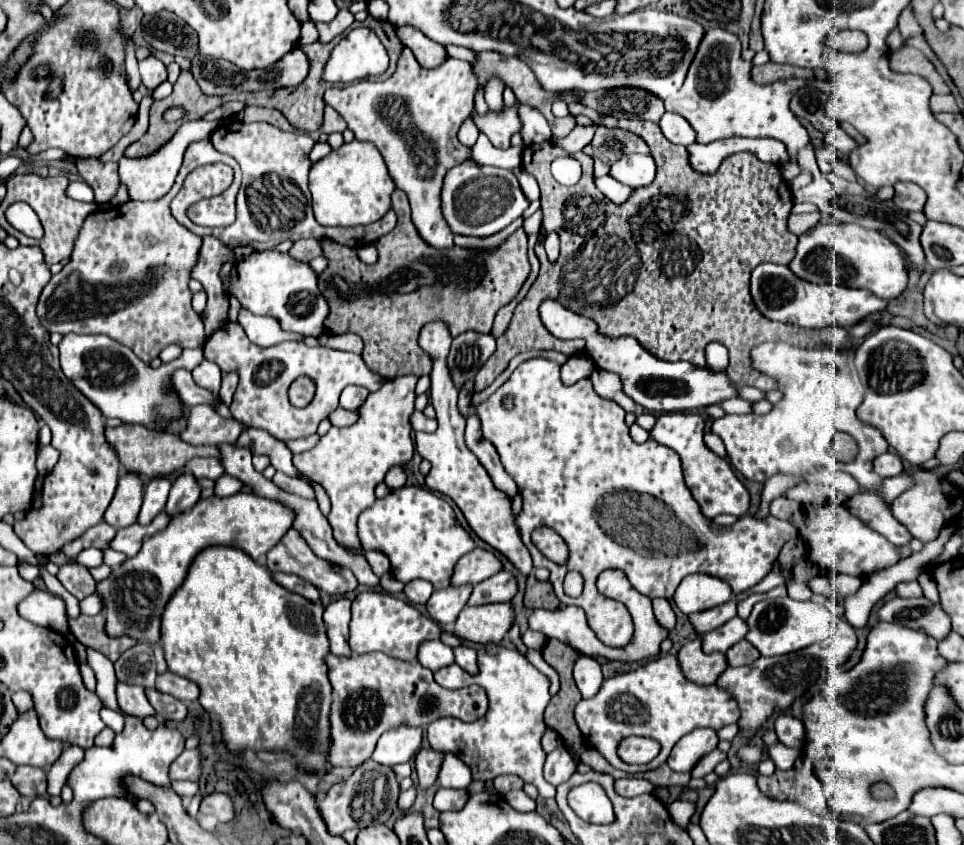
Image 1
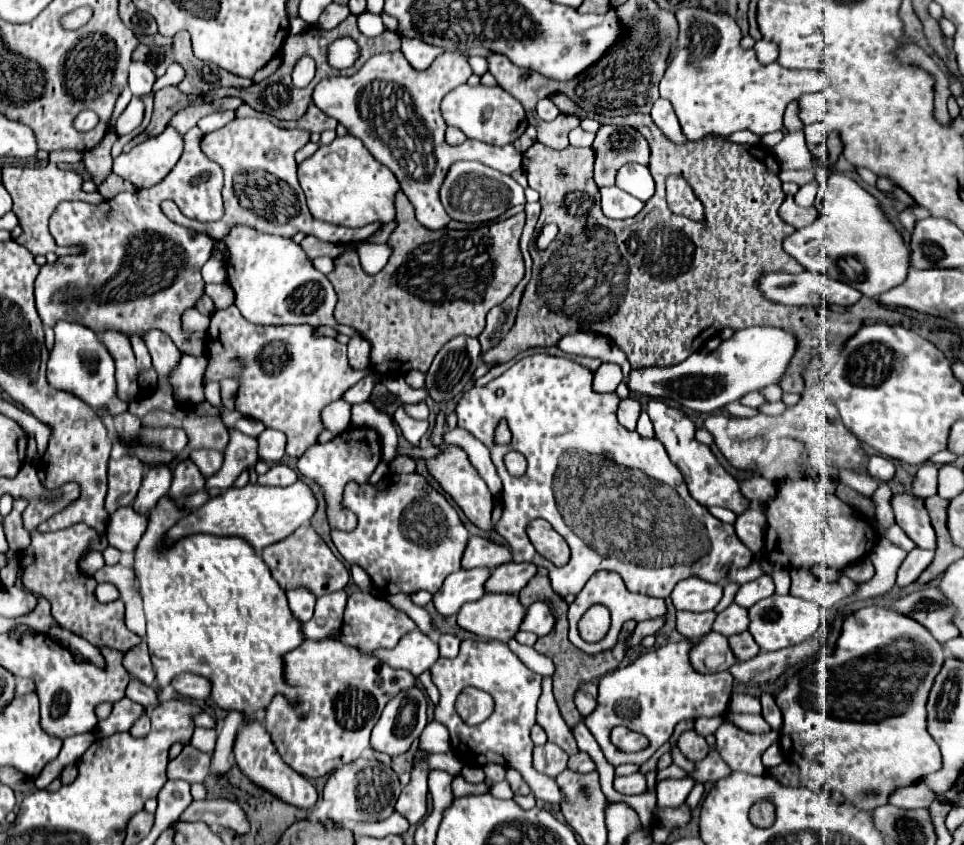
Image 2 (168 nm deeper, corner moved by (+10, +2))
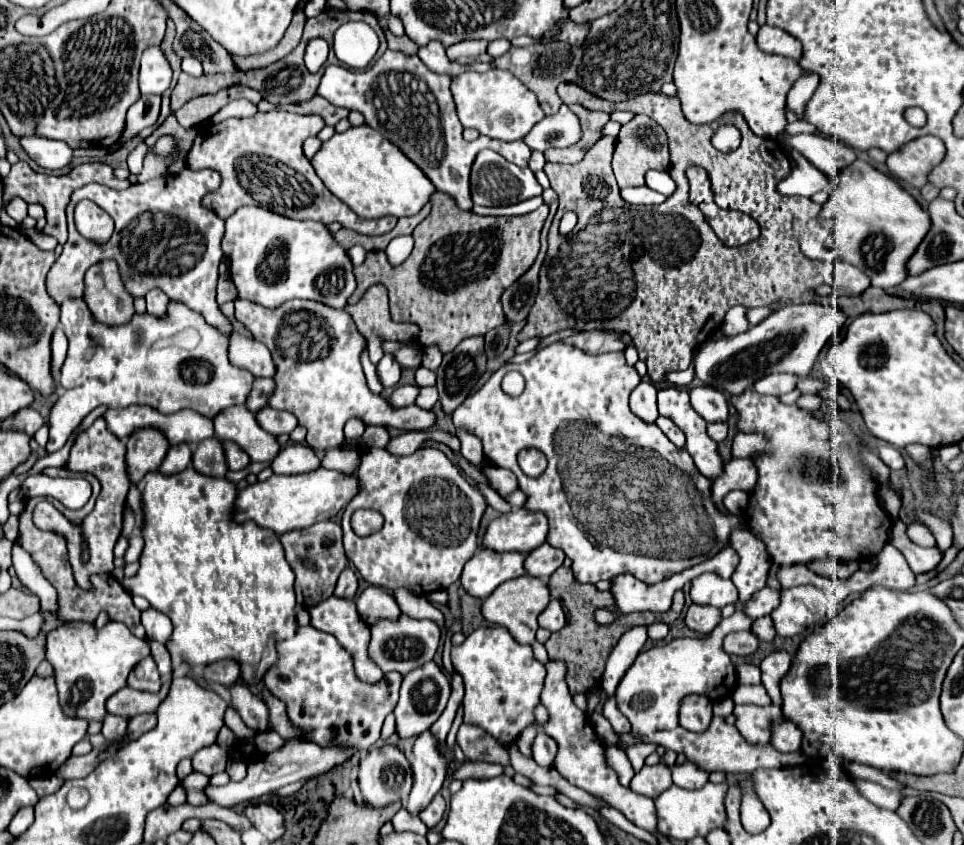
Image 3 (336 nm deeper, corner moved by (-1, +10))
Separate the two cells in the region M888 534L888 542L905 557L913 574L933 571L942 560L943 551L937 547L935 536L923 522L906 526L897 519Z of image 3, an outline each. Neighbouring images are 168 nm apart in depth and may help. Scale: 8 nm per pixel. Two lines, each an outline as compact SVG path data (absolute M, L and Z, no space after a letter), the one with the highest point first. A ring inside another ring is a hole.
M900 519L894 521L893 524L887 543L894 545L900 551L913 574L918 576L920 573L933 571L942 560L943 551L937 546L926 548L914 543L908 537L906 524Z
M923 522L913 523L907 526L907 534L914 543L921 545L921 547L932 548L937 546L935 536Z

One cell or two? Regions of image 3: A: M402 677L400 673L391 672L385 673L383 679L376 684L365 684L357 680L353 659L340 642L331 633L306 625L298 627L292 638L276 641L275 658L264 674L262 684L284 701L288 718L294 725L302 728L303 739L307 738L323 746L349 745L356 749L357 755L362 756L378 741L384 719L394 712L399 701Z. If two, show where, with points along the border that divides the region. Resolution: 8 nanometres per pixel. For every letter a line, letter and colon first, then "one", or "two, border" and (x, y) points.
A: one

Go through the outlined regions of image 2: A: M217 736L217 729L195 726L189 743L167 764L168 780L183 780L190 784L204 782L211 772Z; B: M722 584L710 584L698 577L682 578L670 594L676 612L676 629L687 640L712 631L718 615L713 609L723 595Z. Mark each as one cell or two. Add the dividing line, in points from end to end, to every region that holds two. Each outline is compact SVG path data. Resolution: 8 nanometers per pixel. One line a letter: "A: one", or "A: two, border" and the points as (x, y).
A: two, border (187, 744), (199, 748), (211, 754)
B: two, border (712, 610), (694, 611), (676, 611)

